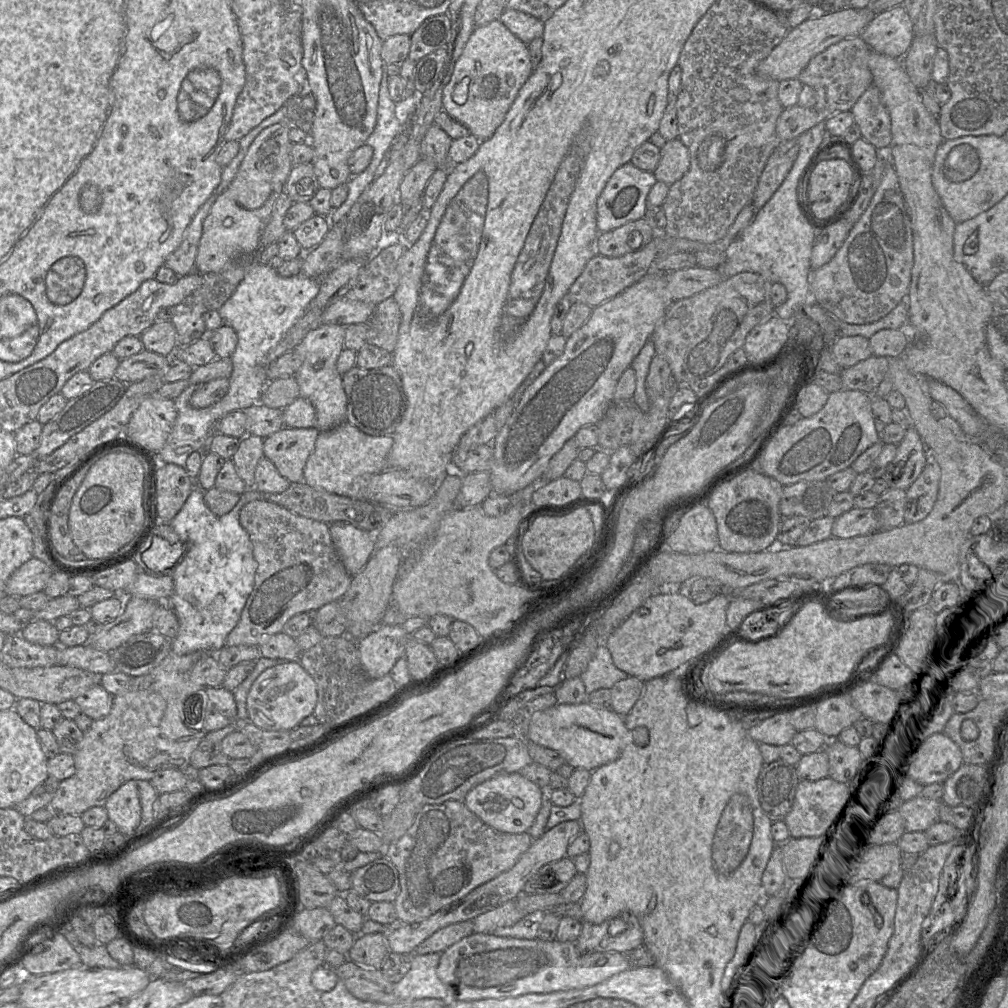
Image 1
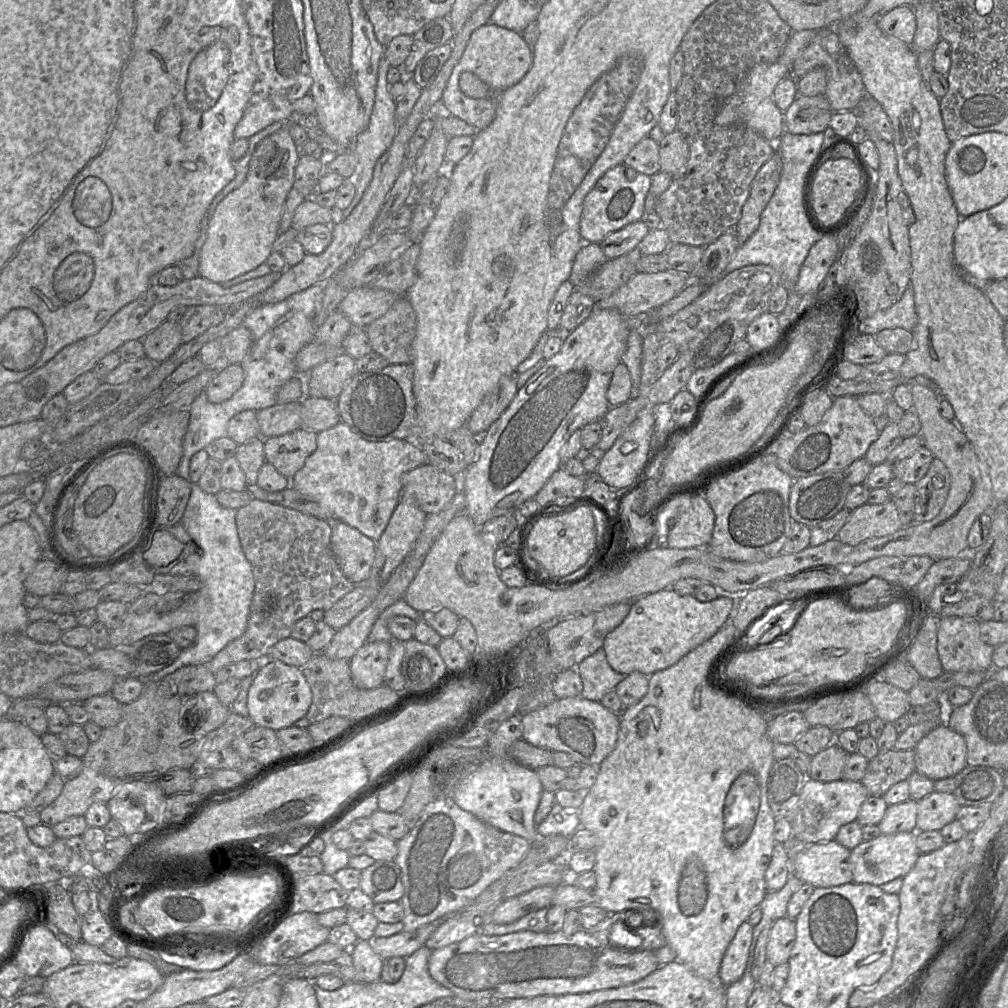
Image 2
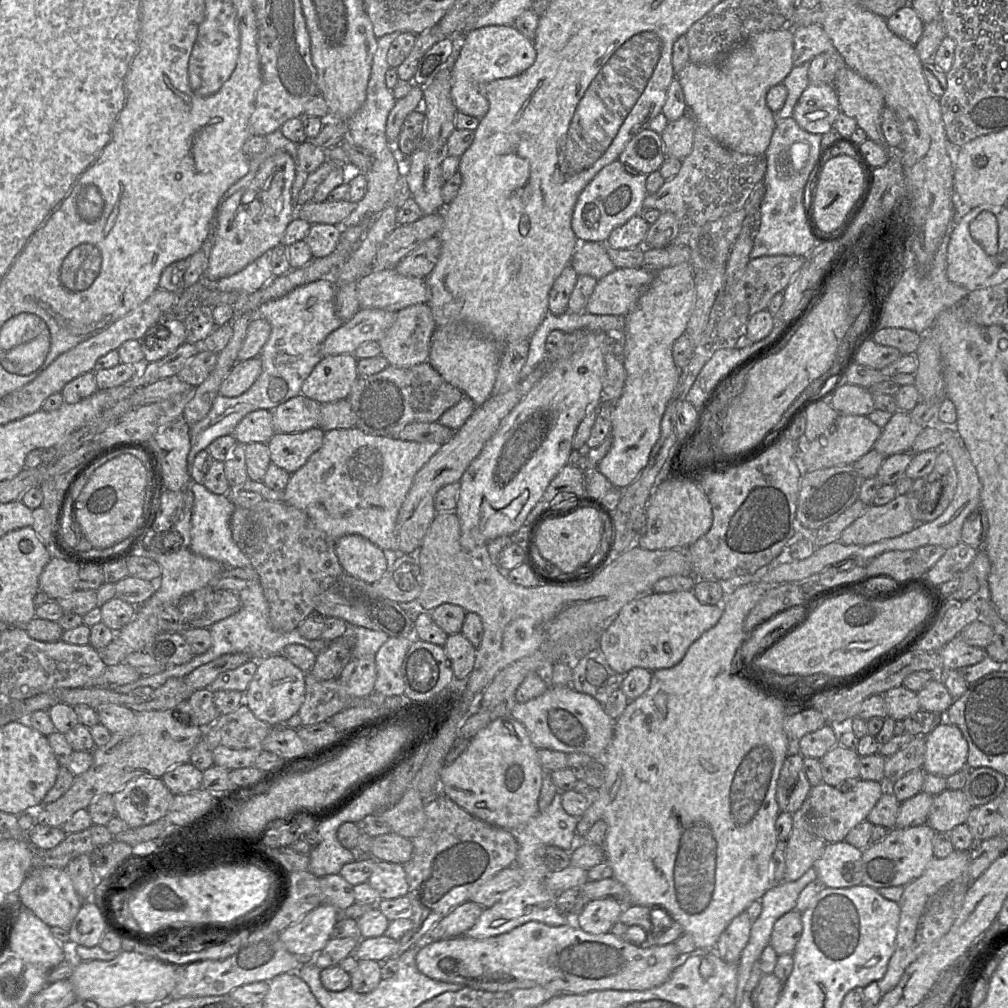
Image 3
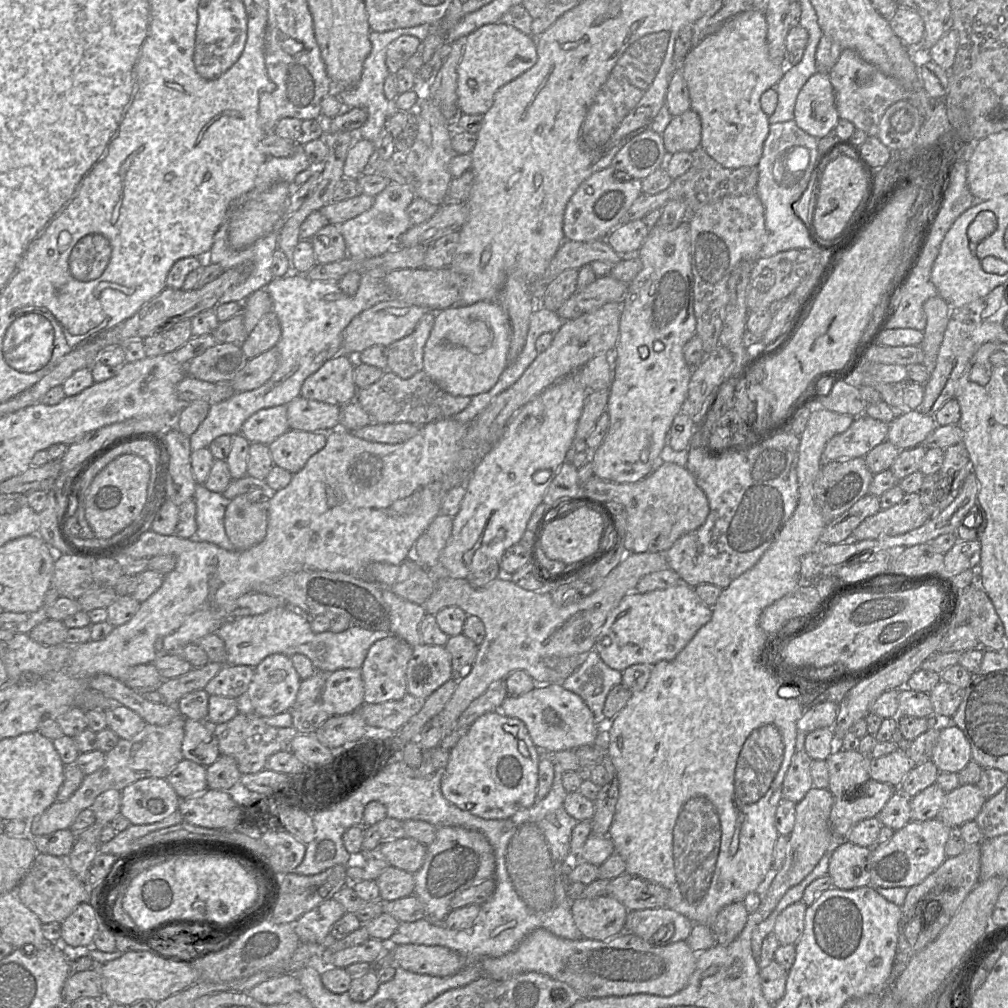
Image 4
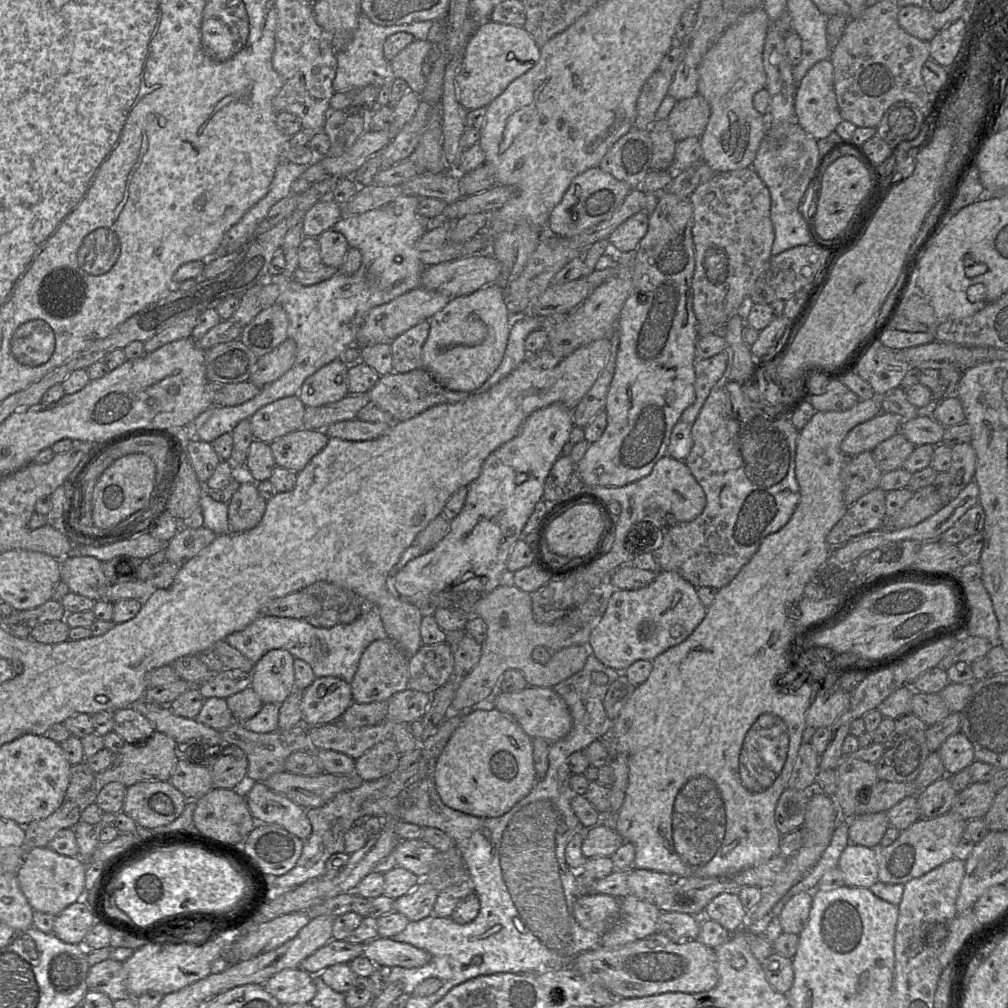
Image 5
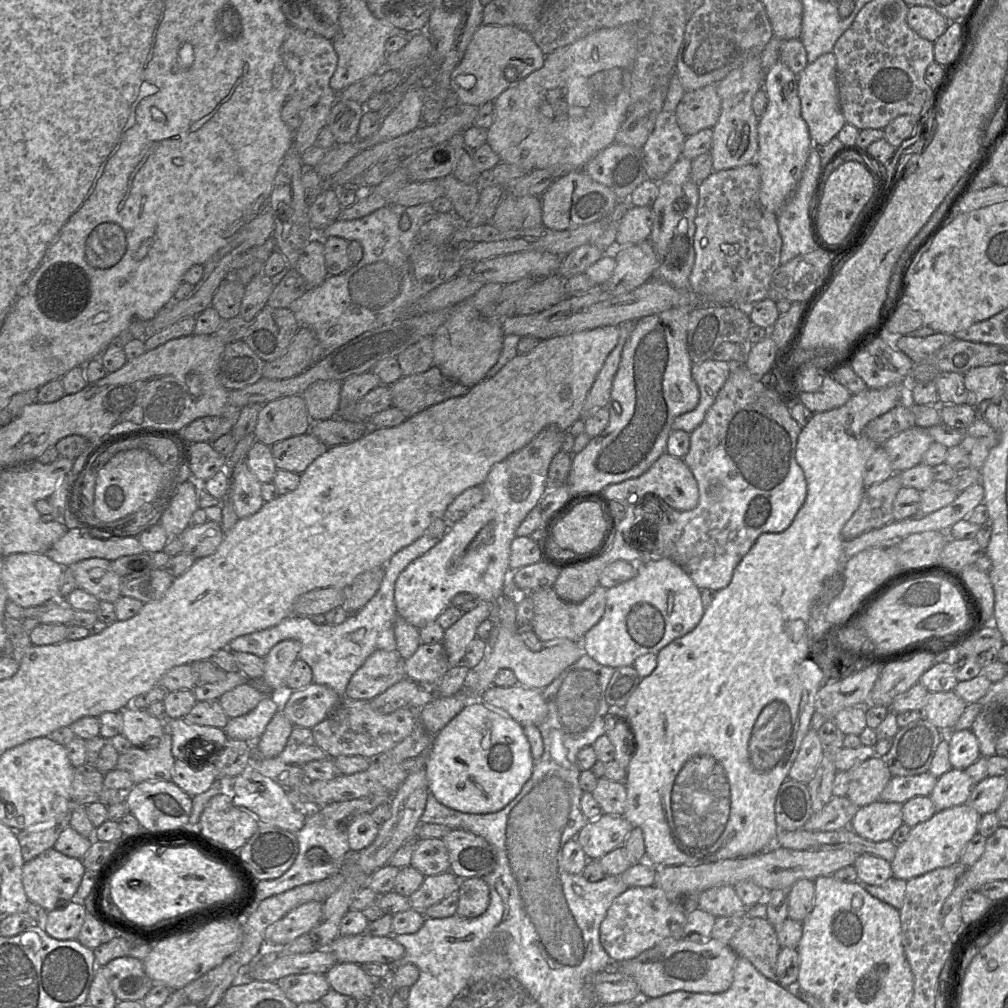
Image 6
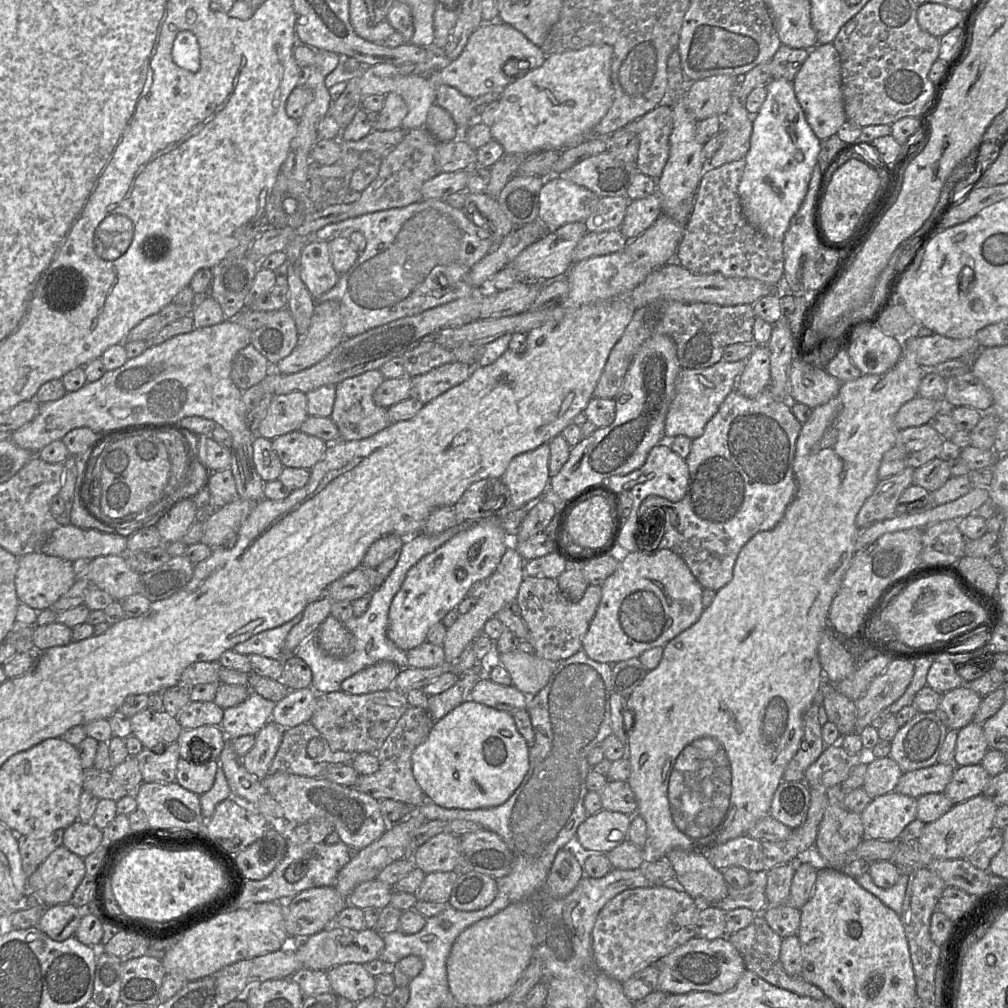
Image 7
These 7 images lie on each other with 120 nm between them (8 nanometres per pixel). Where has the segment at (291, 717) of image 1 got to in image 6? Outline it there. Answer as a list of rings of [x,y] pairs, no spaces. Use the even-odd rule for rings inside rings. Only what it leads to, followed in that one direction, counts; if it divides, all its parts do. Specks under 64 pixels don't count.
[[[284,640],[277,643],[264,657],[264,682],[273,691],[283,691],[289,672],[299,657],[301,643]]]

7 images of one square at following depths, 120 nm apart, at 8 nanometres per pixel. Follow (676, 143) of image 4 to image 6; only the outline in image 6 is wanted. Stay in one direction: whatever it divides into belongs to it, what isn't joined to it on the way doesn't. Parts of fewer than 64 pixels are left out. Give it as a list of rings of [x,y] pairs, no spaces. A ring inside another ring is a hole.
[[[716,84],[686,91],[675,109],[677,123],[685,136],[713,128],[721,113],[721,99]]]

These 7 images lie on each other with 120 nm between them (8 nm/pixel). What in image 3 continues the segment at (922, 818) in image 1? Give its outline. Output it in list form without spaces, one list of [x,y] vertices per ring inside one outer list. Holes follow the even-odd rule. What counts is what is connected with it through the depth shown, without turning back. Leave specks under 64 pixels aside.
[[[946,789],[934,796],[928,824],[936,832],[950,832],[955,826],[966,823],[971,809],[963,790]]]

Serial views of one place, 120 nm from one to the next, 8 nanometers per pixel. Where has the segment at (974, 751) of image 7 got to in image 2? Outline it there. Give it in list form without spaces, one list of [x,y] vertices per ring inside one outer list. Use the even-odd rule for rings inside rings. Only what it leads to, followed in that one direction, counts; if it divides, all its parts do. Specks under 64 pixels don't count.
[[[939,724],[914,747],[916,771],[937,781],[954,777],[966,766],[964,737],[947,725]]]

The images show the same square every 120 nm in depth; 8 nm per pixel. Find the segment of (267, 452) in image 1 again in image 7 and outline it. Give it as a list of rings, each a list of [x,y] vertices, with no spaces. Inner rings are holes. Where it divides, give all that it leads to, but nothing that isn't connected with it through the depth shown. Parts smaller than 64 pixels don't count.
[[[295,430],[272,439],[272,448],[284,467],[310,470],[324,455],[328,443]]]

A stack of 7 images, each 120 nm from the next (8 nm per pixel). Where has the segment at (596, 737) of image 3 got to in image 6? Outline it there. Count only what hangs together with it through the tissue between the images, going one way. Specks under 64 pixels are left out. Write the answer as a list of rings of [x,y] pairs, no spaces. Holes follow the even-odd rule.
[[[519,684],[511,687],[492,685],[480,695],[480,700],[505,710],[522,726],[538,725],[548,712],[542,690]]]

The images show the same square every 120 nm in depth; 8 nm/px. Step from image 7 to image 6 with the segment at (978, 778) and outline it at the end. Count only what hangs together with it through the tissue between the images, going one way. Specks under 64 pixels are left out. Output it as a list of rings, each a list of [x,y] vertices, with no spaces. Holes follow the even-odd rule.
[[[951,768],[937,779],[929,797],[936,811],[941,811],[966,803],[974,786],[965,770]]]

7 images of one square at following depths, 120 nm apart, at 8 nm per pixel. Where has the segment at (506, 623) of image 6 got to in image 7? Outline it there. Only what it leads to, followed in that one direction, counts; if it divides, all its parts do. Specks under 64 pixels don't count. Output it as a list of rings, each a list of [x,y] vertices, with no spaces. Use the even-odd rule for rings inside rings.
[[[522,642],[517,650],[499,654],[499,661],[508,671],[512,685],[528,697],[546,686],[558,666],[558,662],[537,656]]]

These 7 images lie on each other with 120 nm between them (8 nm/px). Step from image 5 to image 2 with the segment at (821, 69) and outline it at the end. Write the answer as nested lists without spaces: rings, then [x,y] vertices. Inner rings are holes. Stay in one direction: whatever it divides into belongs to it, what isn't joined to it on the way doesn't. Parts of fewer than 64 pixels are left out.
[[[797,95],[784,112],[785,131],[807,135],[824,132],[833,113],[825,95]]]

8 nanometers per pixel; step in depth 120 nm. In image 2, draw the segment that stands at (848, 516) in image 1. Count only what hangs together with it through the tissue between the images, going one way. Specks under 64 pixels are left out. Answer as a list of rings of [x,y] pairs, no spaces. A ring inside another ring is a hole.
[[[894,502],[868,504],[854,509],[837,539],[848,545],[858,545],[864,540],[892,534],[903,526]]]

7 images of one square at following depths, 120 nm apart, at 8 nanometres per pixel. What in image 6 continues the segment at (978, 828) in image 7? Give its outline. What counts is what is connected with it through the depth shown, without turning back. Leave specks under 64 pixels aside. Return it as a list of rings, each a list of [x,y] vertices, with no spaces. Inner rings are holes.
[[[964,803],[937,811],[929,820],[913,826],[890,862],[893,877],[909,880],[936,868],[958,865],[965,846],[978,833],[981,816]]]

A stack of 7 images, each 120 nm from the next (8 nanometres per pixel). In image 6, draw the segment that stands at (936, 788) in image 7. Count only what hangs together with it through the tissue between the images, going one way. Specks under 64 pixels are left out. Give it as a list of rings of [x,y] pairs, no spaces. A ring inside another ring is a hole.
[[[929,771],[912,776],[892,776],[881,792],[879,800],[904,803],[916,796],[929,796],[937,779]]]

